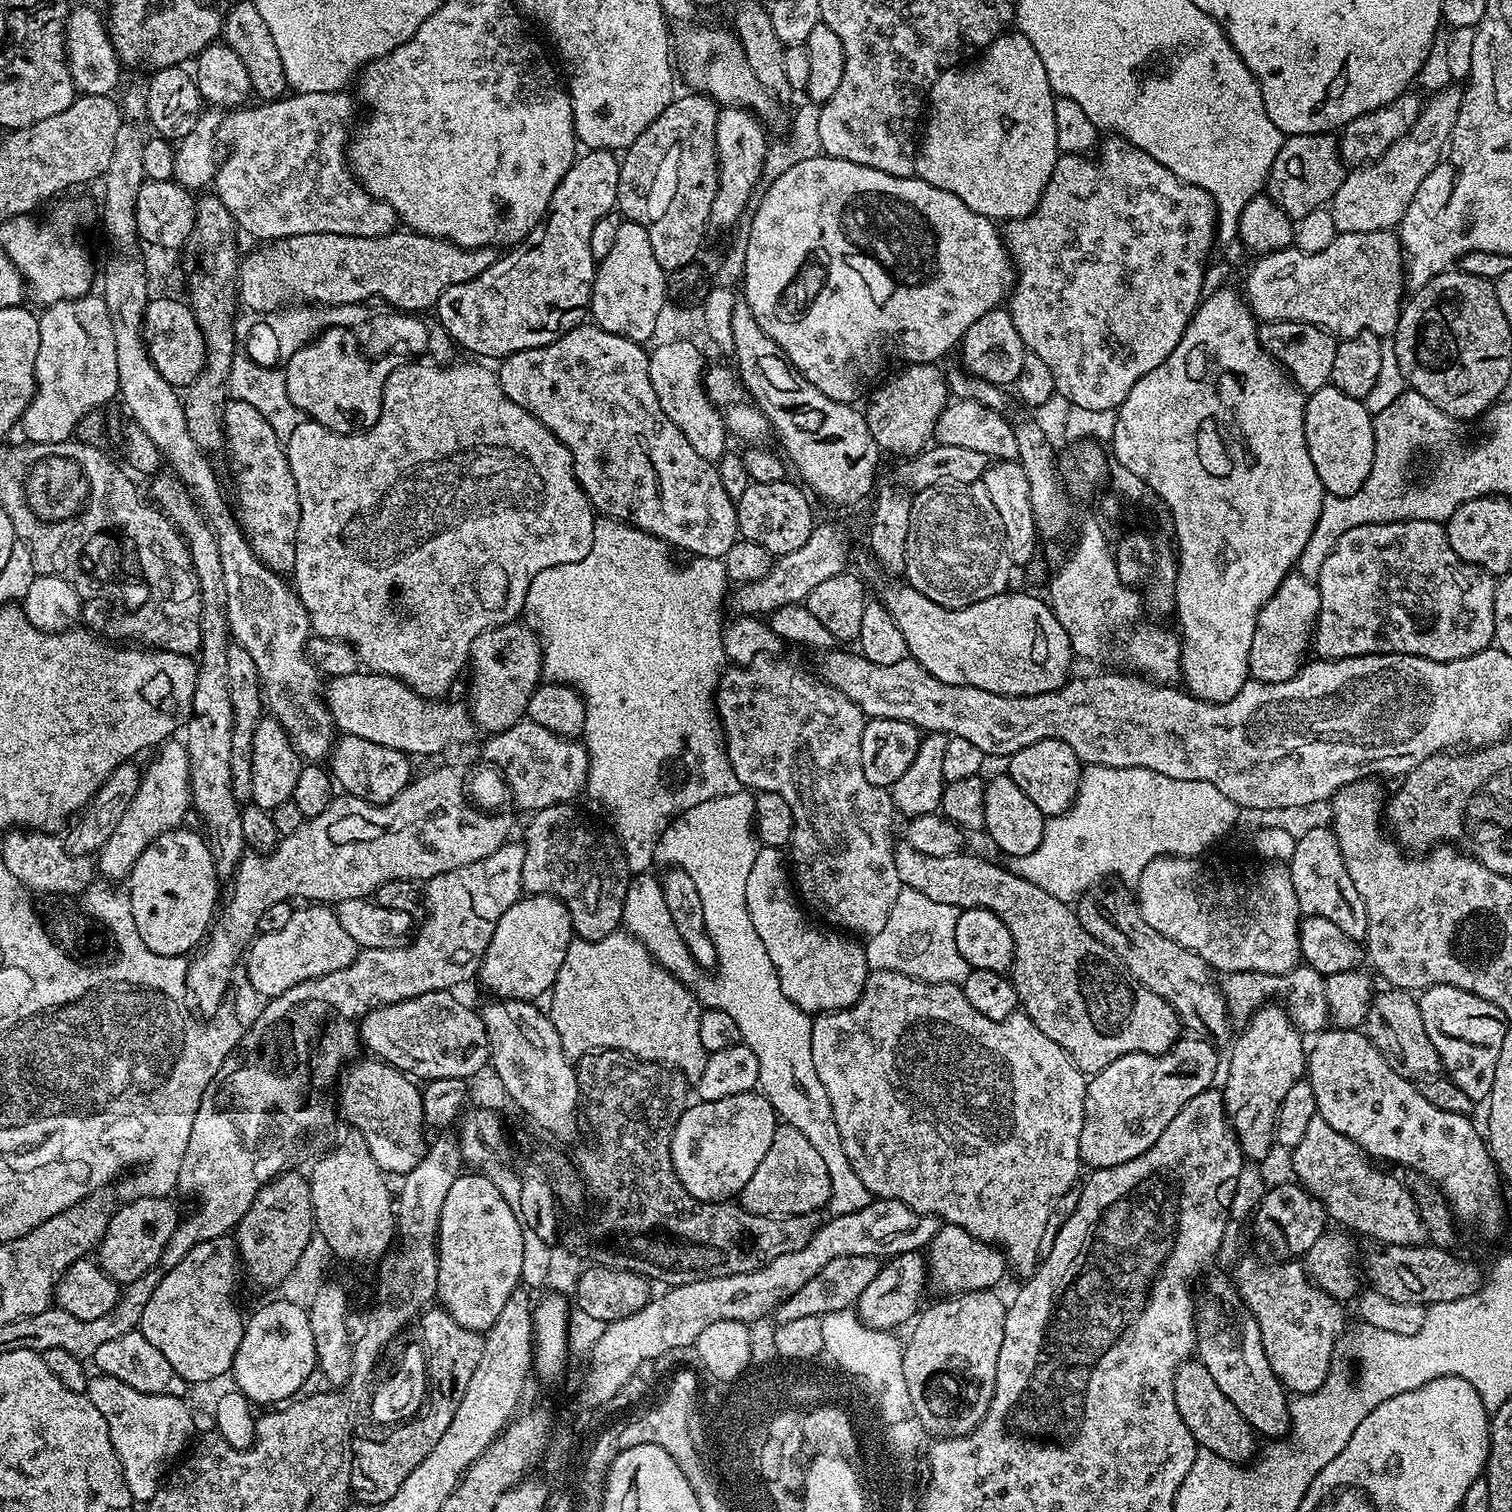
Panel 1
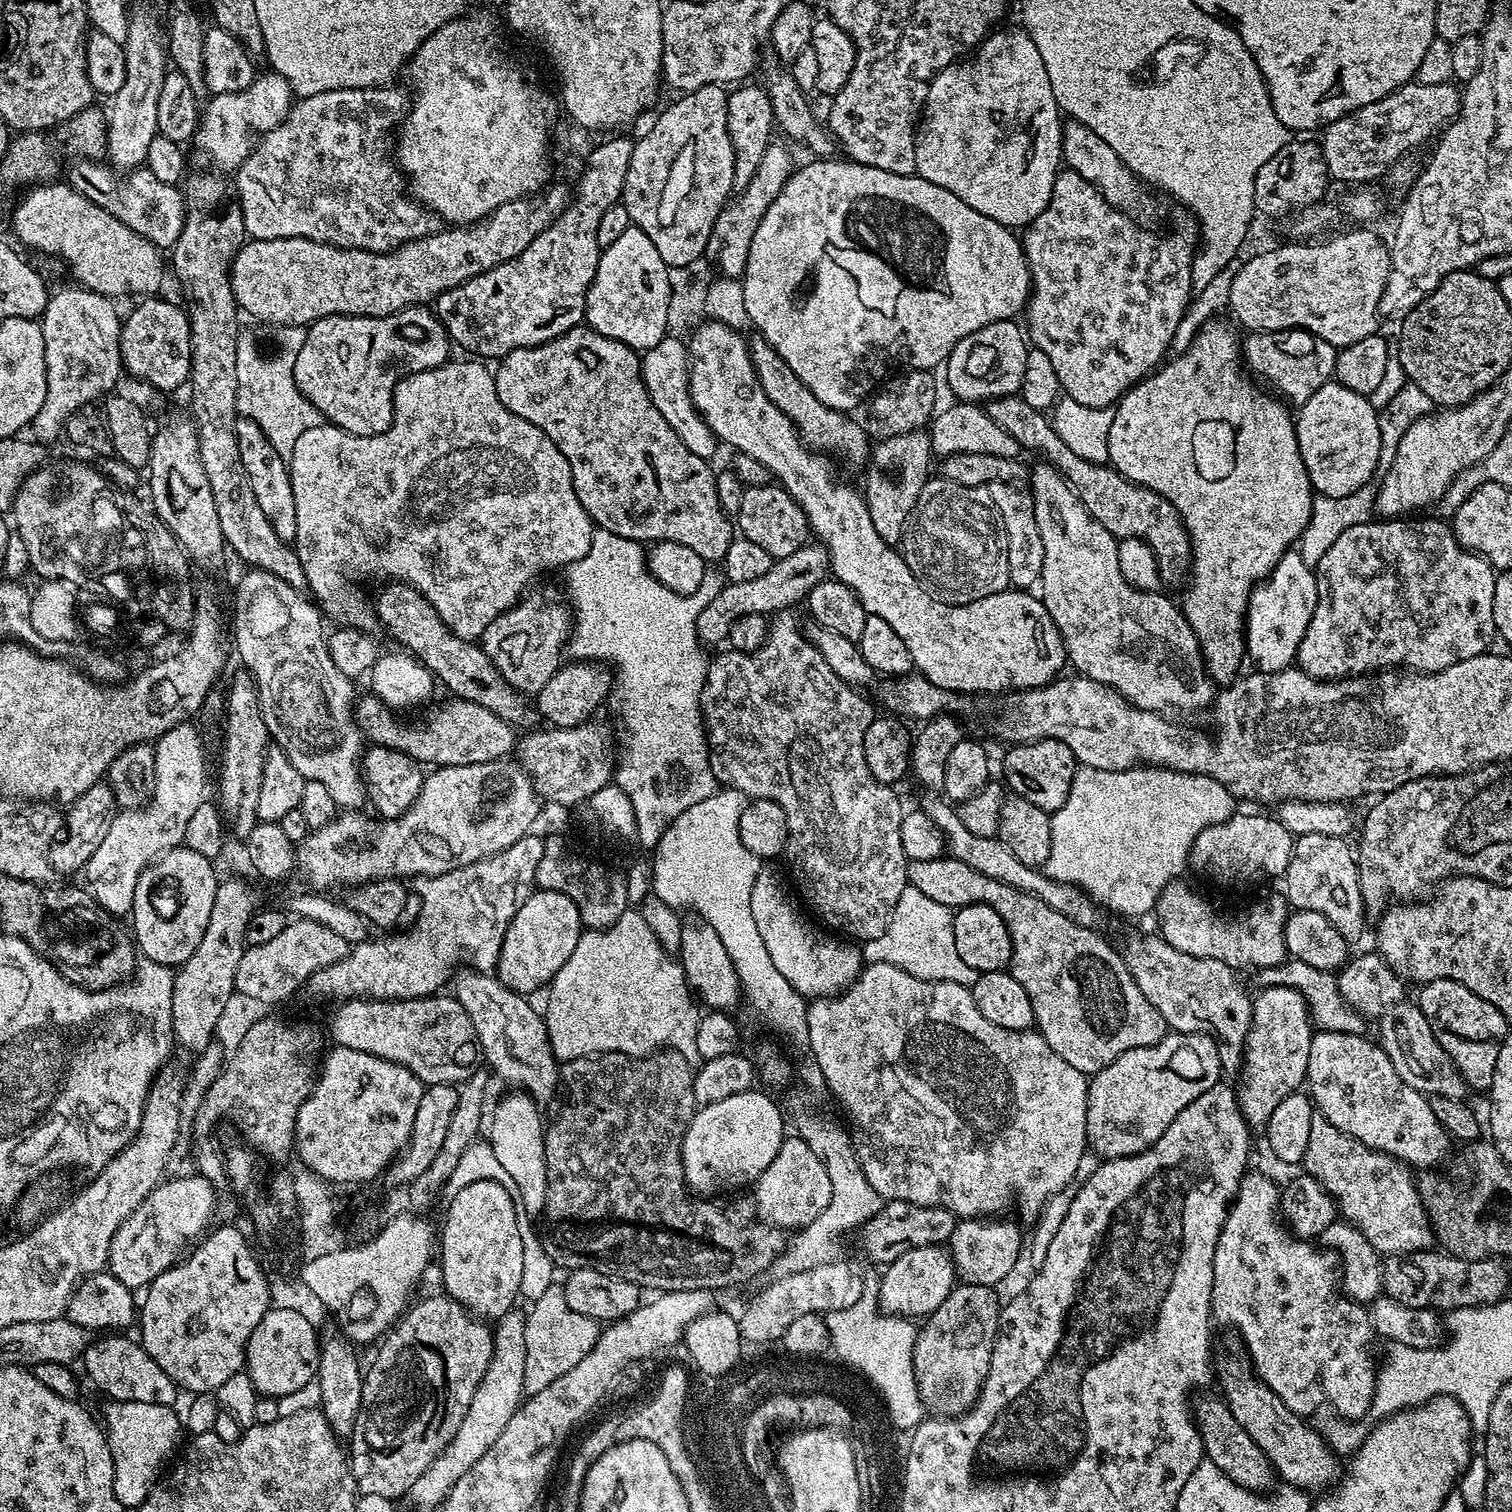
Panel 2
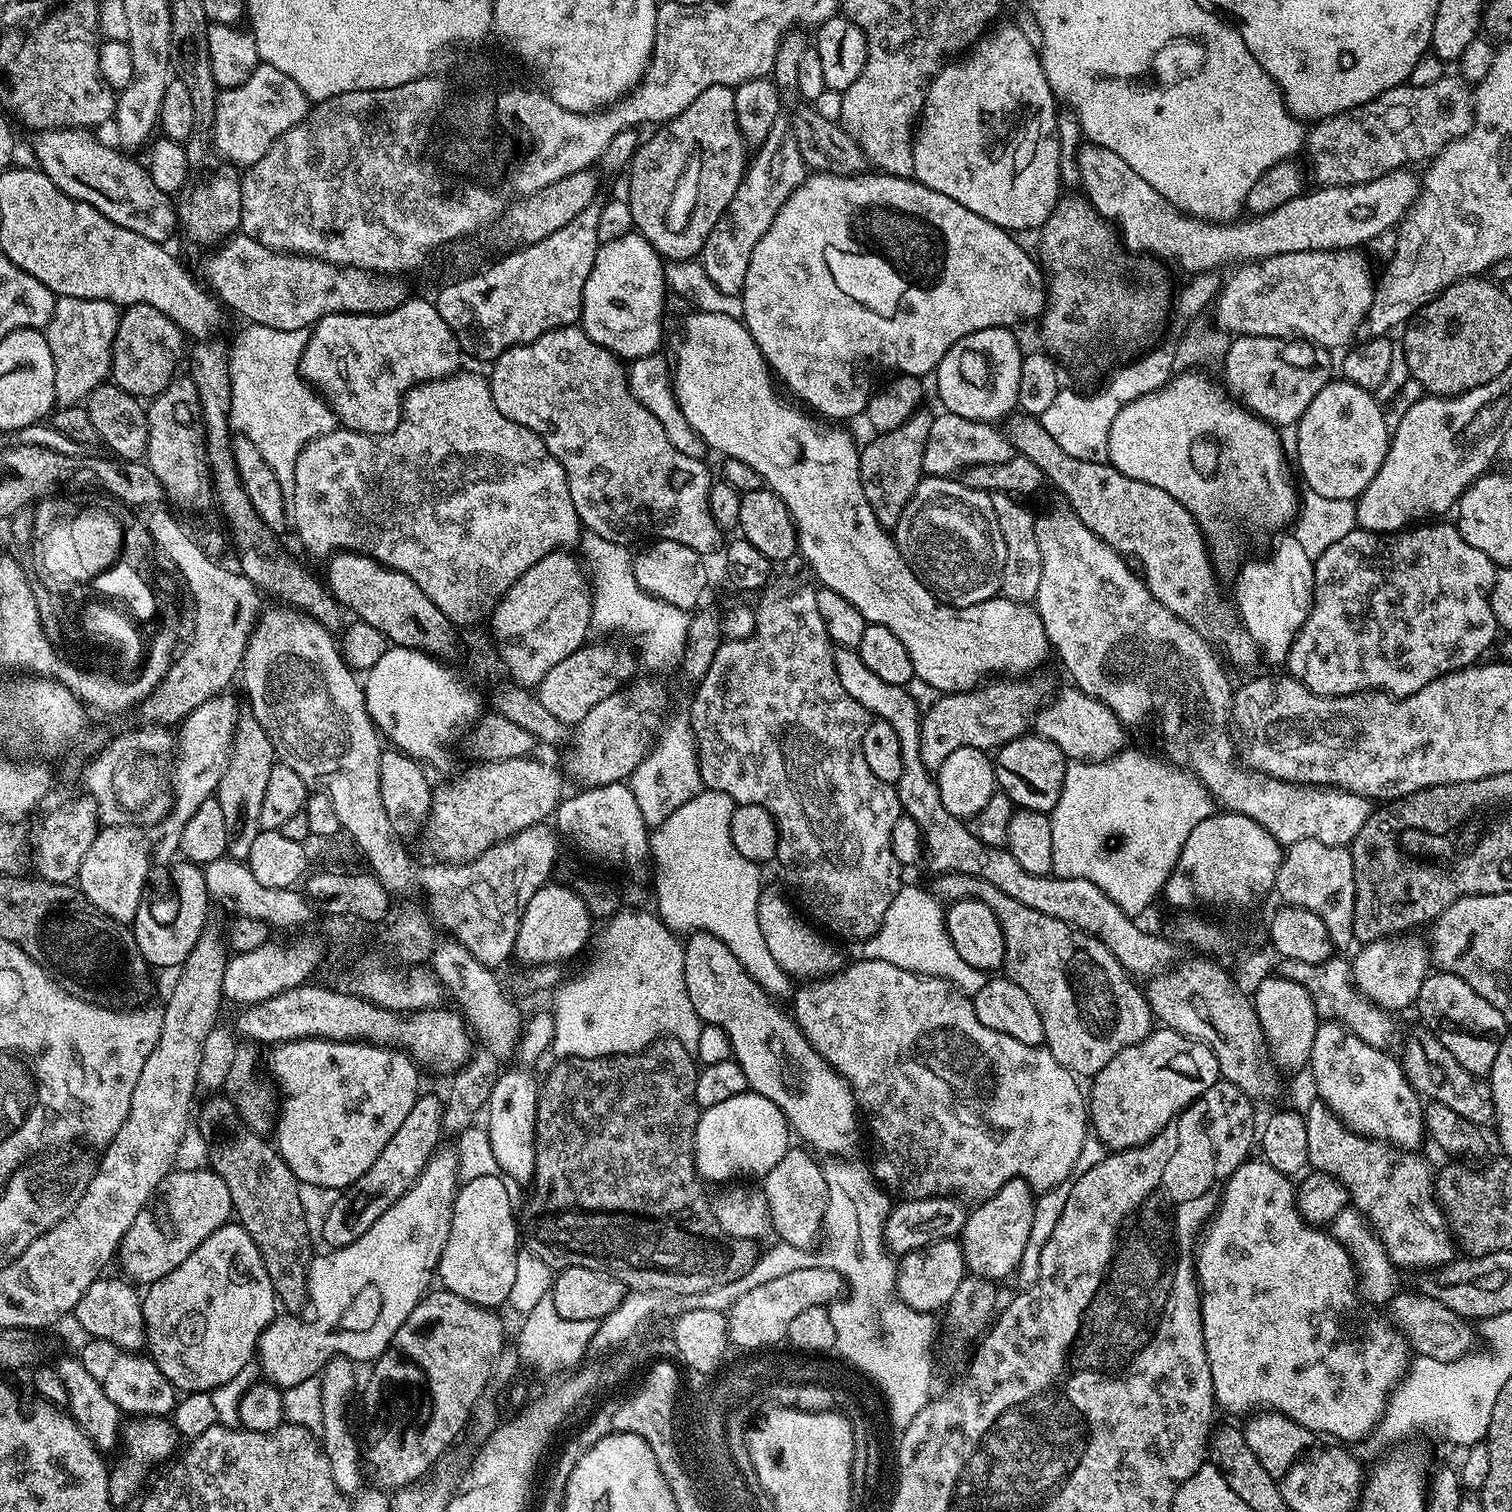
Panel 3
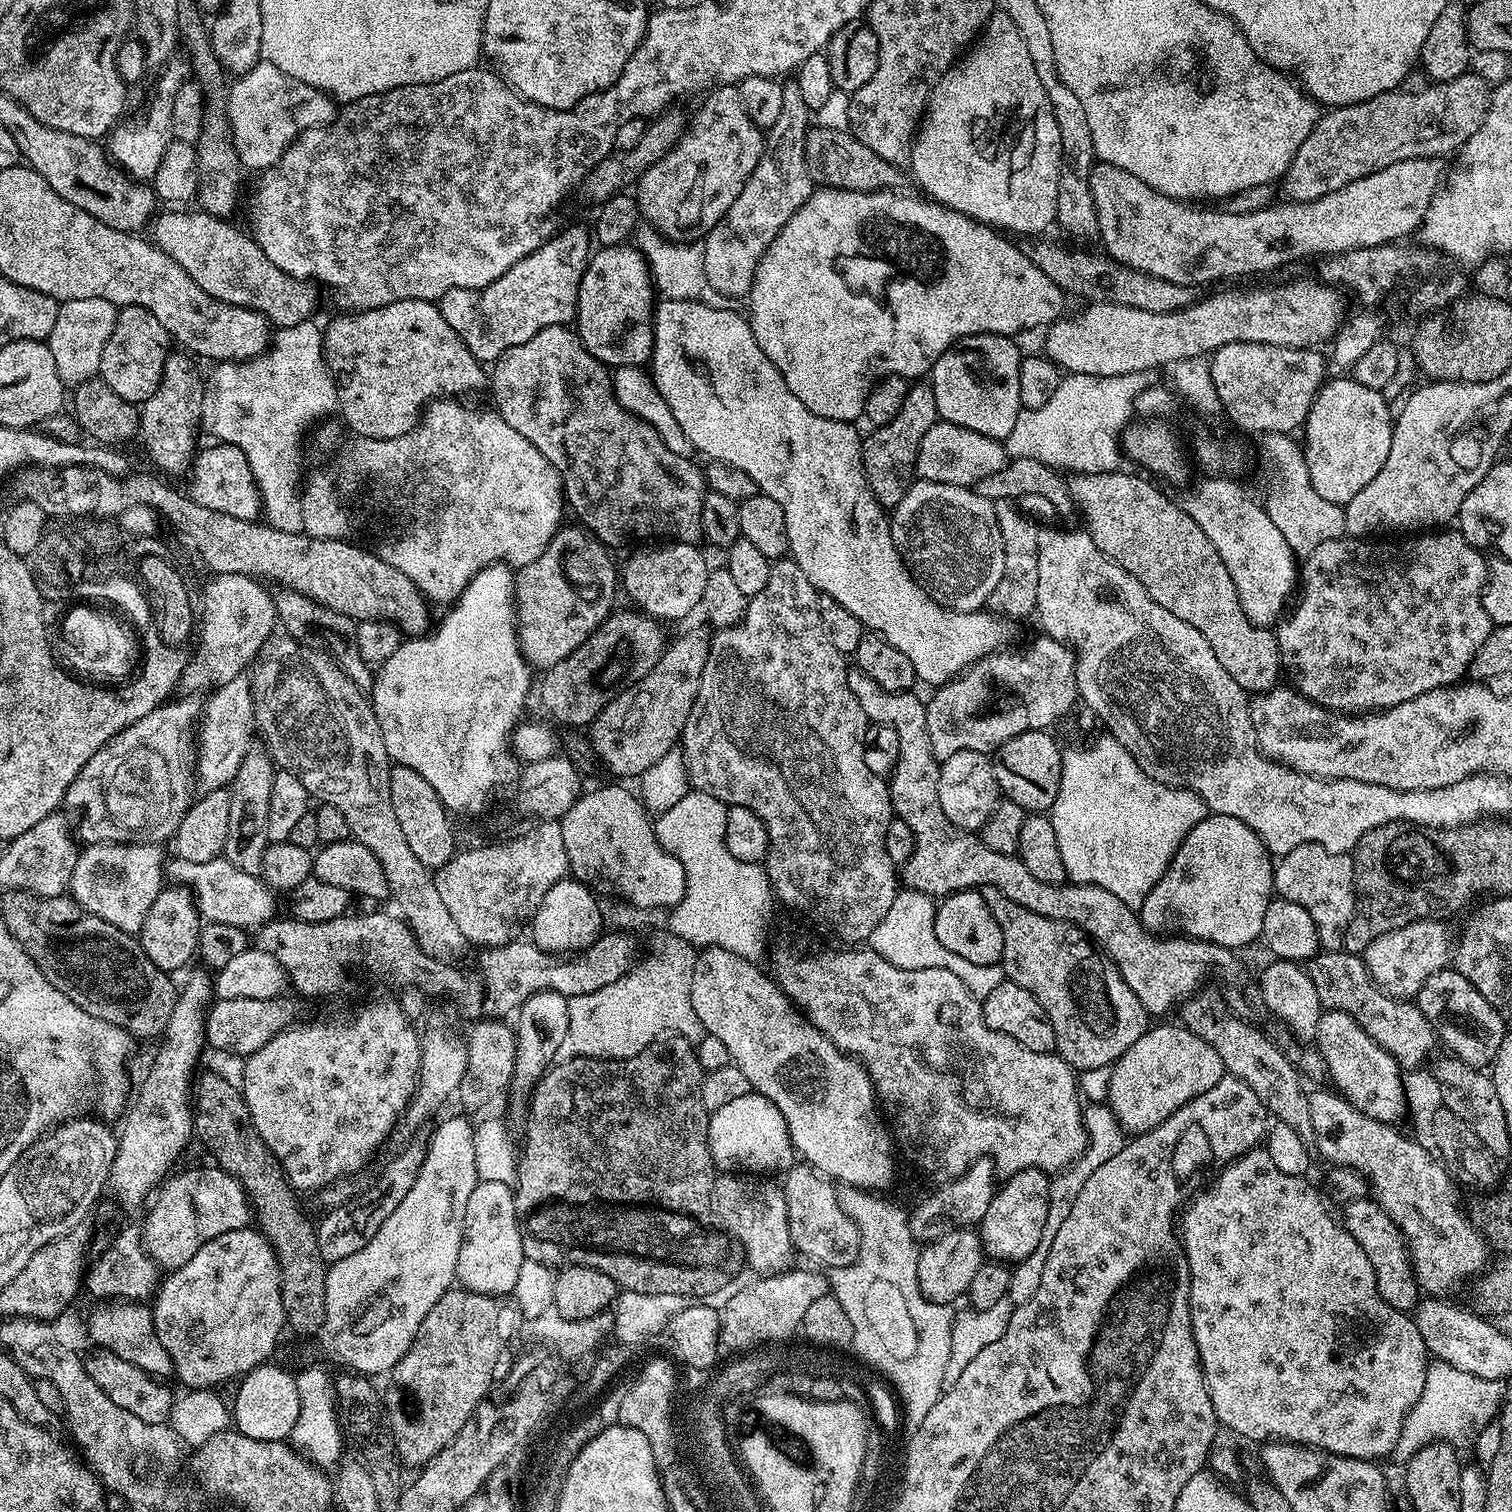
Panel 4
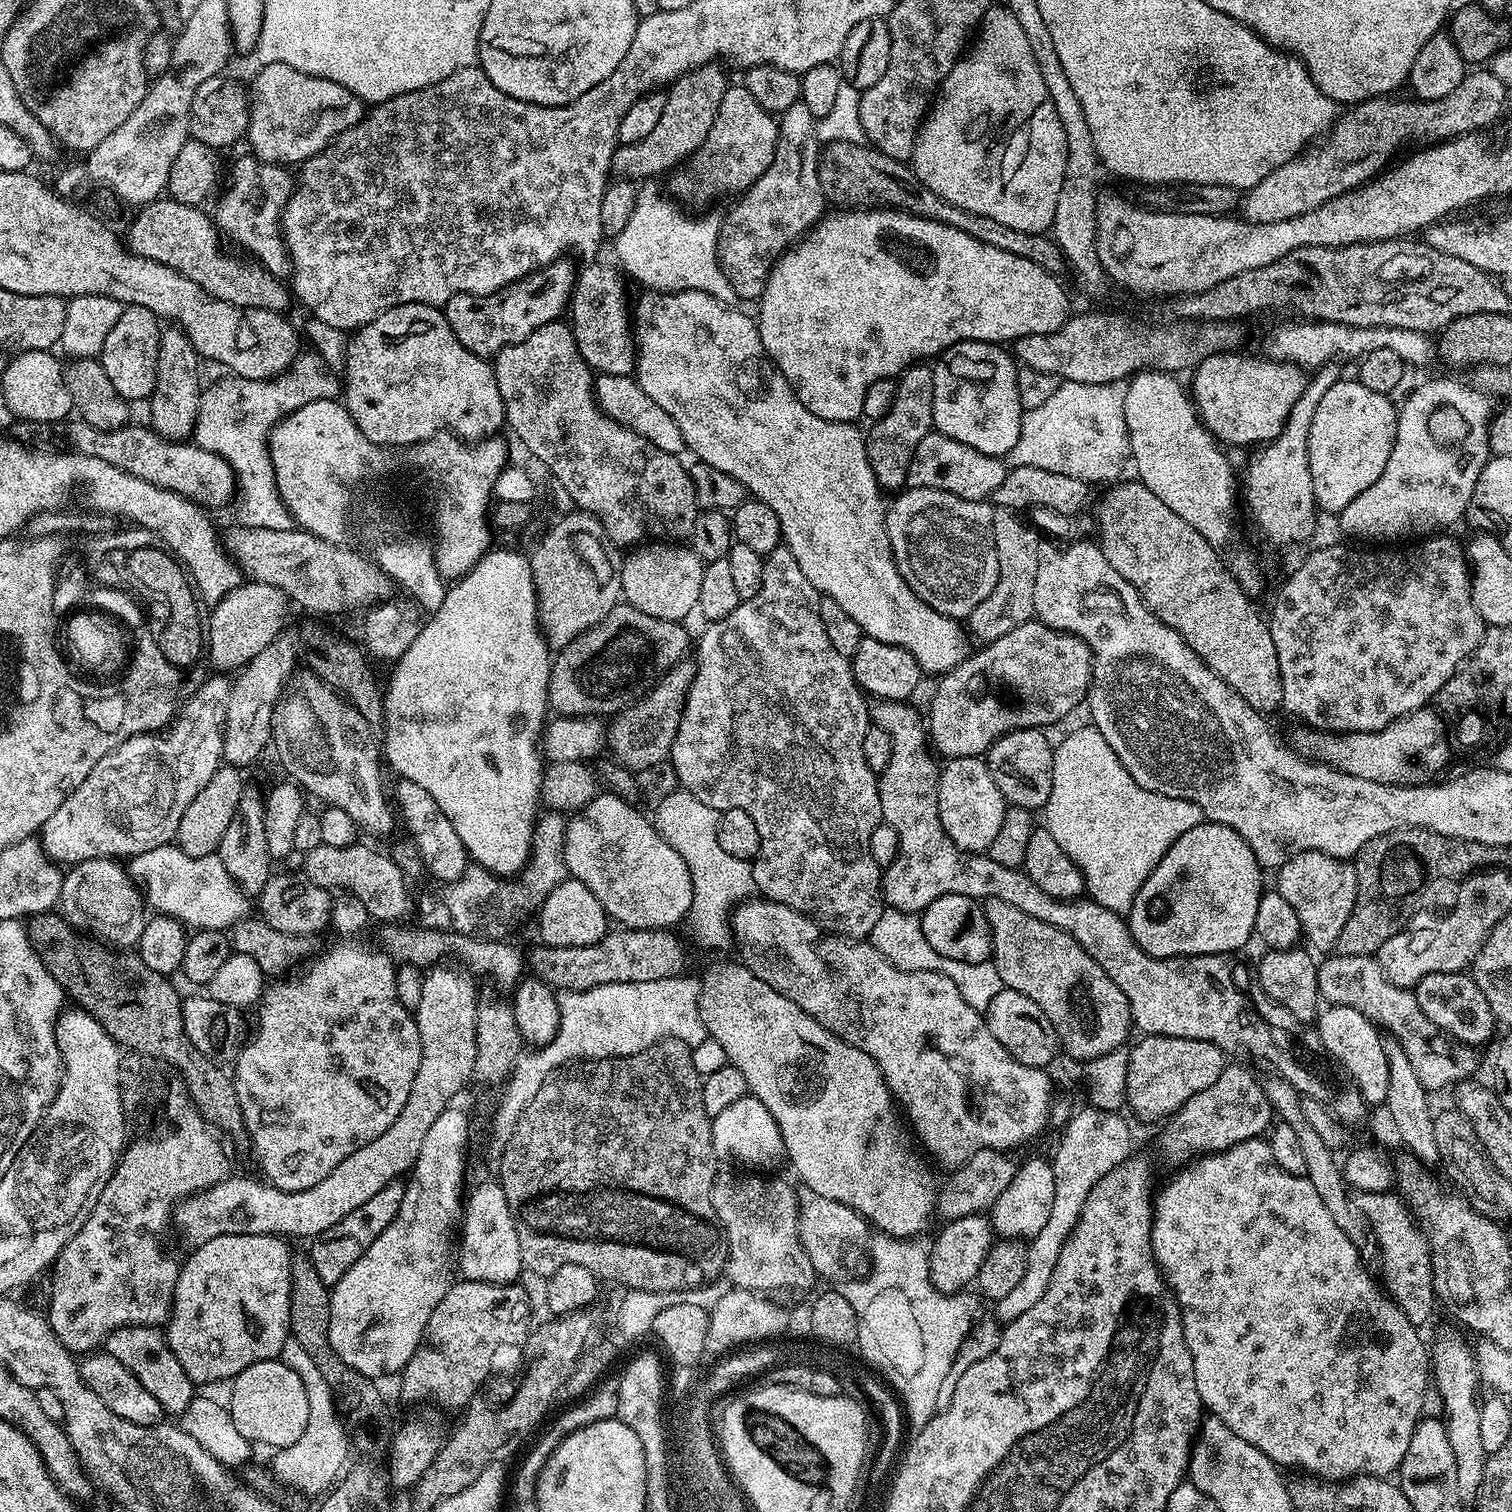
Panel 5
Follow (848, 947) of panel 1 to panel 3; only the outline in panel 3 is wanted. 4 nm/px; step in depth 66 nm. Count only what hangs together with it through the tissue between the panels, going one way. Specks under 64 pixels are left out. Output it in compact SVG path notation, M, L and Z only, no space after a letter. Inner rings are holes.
M768 890L761 891L758 926L762 926L762 934L766 938L766 946L770 946L770 954L774 954L774 962L778 962L781 970L793 978L823 978L840 971L846 964L843 954L827 940L827 935L819 936L815 932L817 929L797 912L788 905L786 897Z

